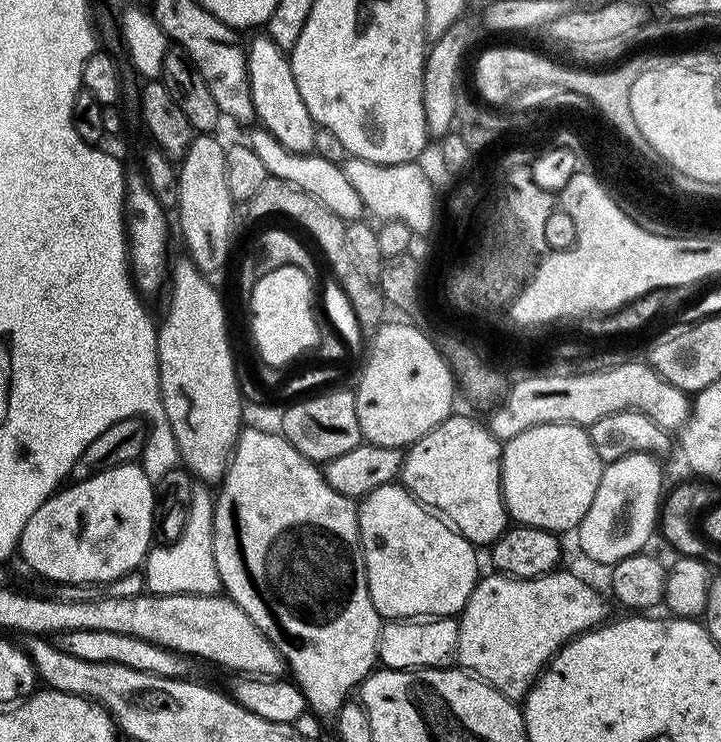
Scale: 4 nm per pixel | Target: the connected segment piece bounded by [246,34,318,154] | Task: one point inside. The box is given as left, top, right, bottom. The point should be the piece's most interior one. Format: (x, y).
(279, 108)

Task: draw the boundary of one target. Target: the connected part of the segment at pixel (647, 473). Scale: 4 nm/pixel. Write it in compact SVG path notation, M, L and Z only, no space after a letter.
M631 452L617 460L609 460L603 465L598 494L594 494L594 502L590 502L590 510L586 510L586 518L580 523L581 550L597 562L616 564L622 558L630 558L630 554L645 551L649 547L648 539L658 528L658 513L665 491L664 472L655 455L650 452Z

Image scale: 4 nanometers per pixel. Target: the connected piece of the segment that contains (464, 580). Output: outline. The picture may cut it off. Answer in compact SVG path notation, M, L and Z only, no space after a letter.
M399 483L378 486L359 501L360 549L364 552L364 569L370 590L370 602L385 621L413 618L455 617L466 606L476 581L482 575L476 561L477 545L456 531L447 520L431 508L425 508Z

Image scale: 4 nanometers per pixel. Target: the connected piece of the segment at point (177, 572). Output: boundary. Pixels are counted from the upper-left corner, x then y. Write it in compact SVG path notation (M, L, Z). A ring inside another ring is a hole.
M193 481L193 495L190 504L190 517L186 527L178 539L169 541L149 549L142 566L144 580L139 571L129 572L128 575L112 580L106 586L109 596L126 598L139 596L145 589L156 596L165 596L172 593L194 593L196 596L217 595L222 588L217 563L214 561L213 544L213 510L215 497L211 487L203 481ZM160 546L160 547L159 547Z

